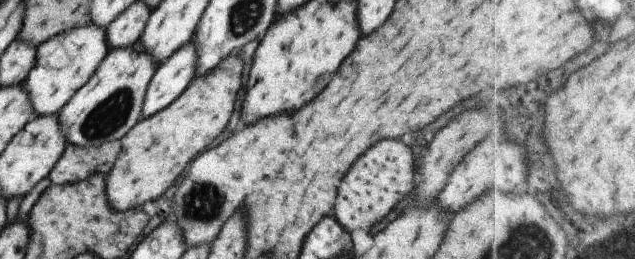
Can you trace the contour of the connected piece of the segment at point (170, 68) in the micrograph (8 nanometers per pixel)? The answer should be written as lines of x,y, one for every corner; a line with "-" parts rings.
190,39
157,66
143,98
140,118
166,108
182,94
188,83
196,77
196,61
197,48

